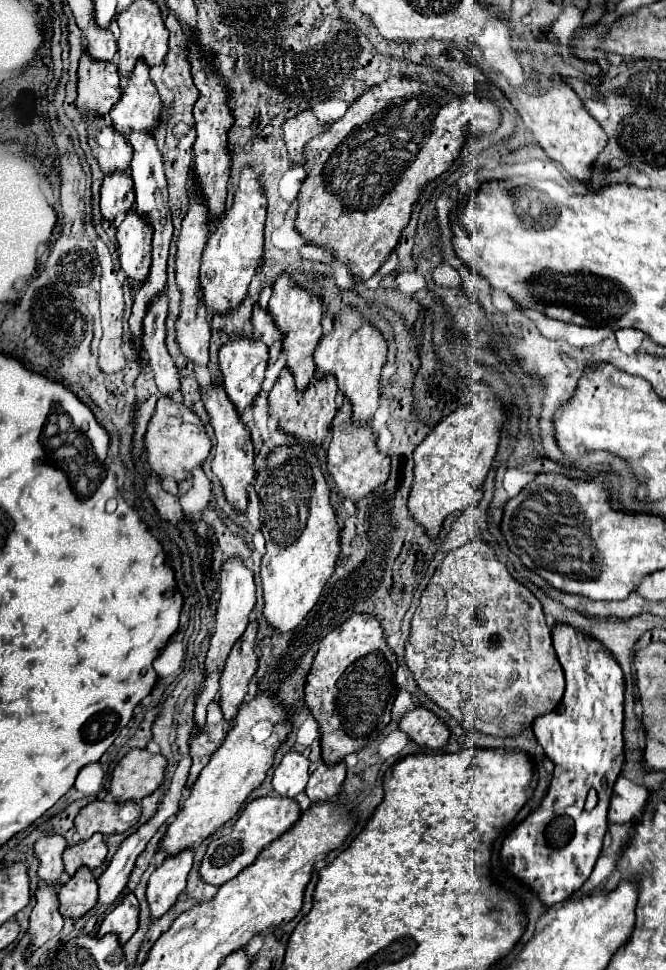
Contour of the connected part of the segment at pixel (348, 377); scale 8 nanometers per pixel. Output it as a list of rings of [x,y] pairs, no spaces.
[[[345,307],[337,321],[333,323],[333,331],[325,335],[317,349],[315,349],[315,365],[317,365],[317,375],[327,377],[335,375],[339,393],[345,395],[345,399],[351,401],[353,407],[353,425],[363,427],[373,419],[375,409],[379,407],[379,377],[381,377],[381,367],[385,365],[385,355],[387,355],[387,343],[383,335],[365,323],[351,307]]]

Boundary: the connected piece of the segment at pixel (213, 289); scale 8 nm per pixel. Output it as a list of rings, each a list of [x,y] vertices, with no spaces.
[[[245,167],[241,173],[239,191],[233,199],[233,205],[215,223],[201,257],[201,271],[199,271],[201,293],[203,293],[203,303],[211,313],[217,315],[231,313],[243,303],[247,287],[263,257],[265,209],[267,209],[267,199],[263,197],[259,179],[251,167]]]

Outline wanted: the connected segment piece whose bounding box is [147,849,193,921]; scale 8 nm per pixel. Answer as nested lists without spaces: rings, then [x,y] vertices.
[[[185,849],[183,853],[165,859],[163,865],[151,873],[147,883],[147,903],[153,921],[175,905],[177,897],[185,889],[191,865],[193,865],[193,851]]]

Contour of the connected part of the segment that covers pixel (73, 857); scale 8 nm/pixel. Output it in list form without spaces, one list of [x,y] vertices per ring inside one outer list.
[[[95,833],[91,839],[79,841],[63,851],[65,873],[73,875],[81,865],[95,869],[105,861],[105,855],[107,855],[107,845],[103,841],[103,835]]]

